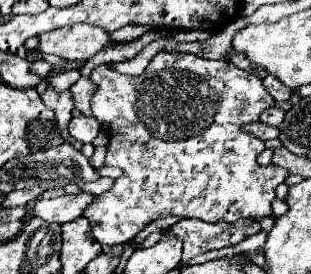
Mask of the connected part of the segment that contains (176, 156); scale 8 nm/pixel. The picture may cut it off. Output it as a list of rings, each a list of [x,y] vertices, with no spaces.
[[[159,52],[147,66],[147,70],[141,76],[125,76],[119,74],[117,70],[113,70],[107,64],[97,66],[91,72],[91,80],[97,84],[97,92],[93,94],[91,100],[91,110],[93,116],[101,122],[109,126],[109,142],[107,142],[107,156],[105,156],[105,164],[107,166],[119,166],[123,170],[123,176],[115,180],[115,184],[103,192],[101,196],[95,198],[93,204],[89,204],[89,208],[85,210],[85,218],[91,222],[91,232],[95,236],[97,242],[101,242],[103,246],[113,246],[113,244],[125,244],[129,238],[137,236],[149,222],[161,218],[161,216],[183,216],[183,218],[199,218],[205,222],[235,222],[239,218],[251,218],[251,220],[261,220],[265,216],[271,216],[271,202],[275,200],[275,188],[285,182],[285,178],[289,176],[287,170],[283,170],[281,166],[259,166],[257,164],[257,154],[265,150],[265,144],[245,132],[241,132],[241,126],[247,122],[255,122],[259,120],[261,112],[271,108],[275,104],[275,98],[265,90],[263,80],[257,74],[239,70],[237,66],[229,64],[229,62],[213,62],[195,54],[187,54],[187,52]]]

